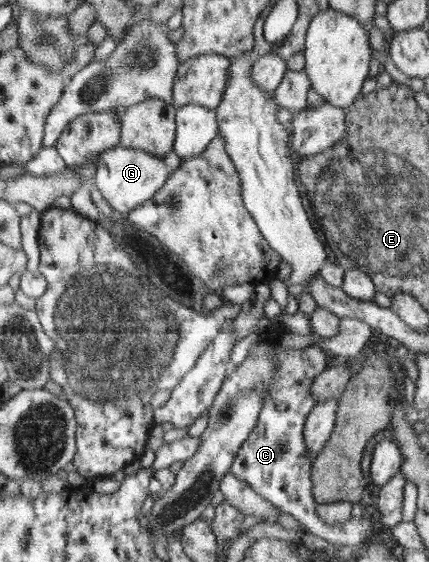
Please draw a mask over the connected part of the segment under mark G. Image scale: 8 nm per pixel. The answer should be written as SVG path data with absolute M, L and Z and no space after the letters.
M118 146L101 154L97 163L95 185L106 197L108 203L124 216L135 208L143 205L147 200L153 199L157 192L166 184L174 172L181 168L183 158L172 151L169 155L157 157L144 149L126 148Z

